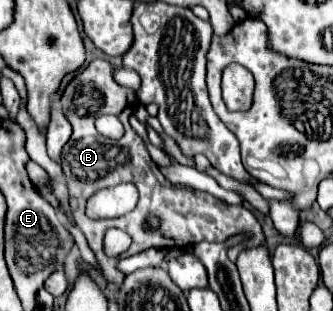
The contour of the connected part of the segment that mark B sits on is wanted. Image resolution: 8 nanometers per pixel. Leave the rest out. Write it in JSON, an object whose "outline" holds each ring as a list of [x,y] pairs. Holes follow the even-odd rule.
{"outline":[[[93,60],[89,62],[89,66],[77,74],[67,88],[61,94],[61,108],[63,114],[67,116],[67,120],[73,126],[73,134],[71,140],[67,142],[63,156],[61,156],[61,164],[63,164],[63,172],[65,172],[65,182],[69,188],[69,206],[71,206],[71,214],[75,218],[75,224],[81,228],[81,232],[85,234],[91,250],[95,252],[103,276],[113,282],[113,284],[123,284],[123,272],[117,268],[119,258],[109,258],[103,252],[103,236],[107,228],[119,228],[125,230],[131,238],[133,244],[131,248],[121,254],[121,256],[133,256],[139,254],[143,250],[149,248],[187,248],[189,244],[207,240],[207,242],[225,242],[229,236],[233,236],[235,232],[251,232],[250,240],[246,240],[239,246],[229,250],[229,260],[237,260],[239,252],[244,247],[252,248],[262,246],[266,243],[265,234],[261,224],[257,222],[257,218],[245,210],[243,206],[231,206],[221,202],[219,198],[207,194],[207,192],[199,192],[195,188],[183,186],[183,184],[171,184],[157,168],[157,164],[151,160],[145,142],[141,140],[141,136],[131,128],[129,124],[129,114],[133,114],[133,110],[129,110],[129,106],[135,104],[135,94],[129,88],[119,86],[113,80],[111,74],[111,64],[105,60]],[[103,114],[117,114],[125,126],[125,134],[119,140],[111,140],[111,138],[103,138],[97,128],[95,128],[95,120]],[[121,182],[131,182],[139,188],[139,204],[135,206],[135,210],[131,210],[129,214],[121,216],[121,218],[113,218],[113,220],[91,220],[85,216],[85,202],[91,194],[95,194],[101,188],[113,188],[119,186]],[[149,214],[157,214],[161,218],[161,226],[153,232],[147,232],[143,228],[143,222]]]}

